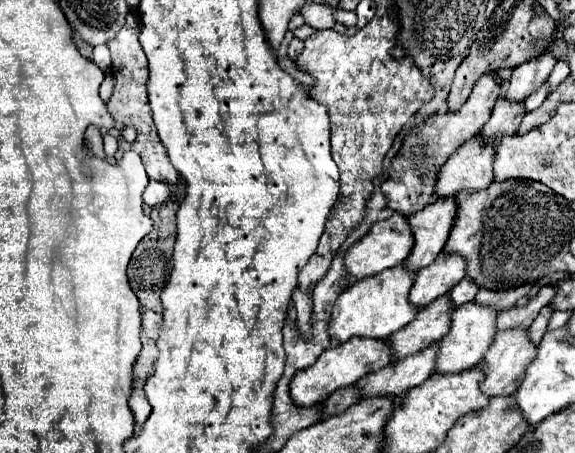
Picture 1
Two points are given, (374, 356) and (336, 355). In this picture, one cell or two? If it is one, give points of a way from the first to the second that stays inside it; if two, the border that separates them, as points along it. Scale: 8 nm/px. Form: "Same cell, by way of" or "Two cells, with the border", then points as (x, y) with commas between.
Same cell, by way of (354, 352)

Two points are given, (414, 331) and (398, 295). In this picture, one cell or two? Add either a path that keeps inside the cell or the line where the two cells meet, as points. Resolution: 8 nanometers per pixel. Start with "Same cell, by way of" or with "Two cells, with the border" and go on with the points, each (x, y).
Two cells, with the border (388, 339), (391, 334), (412, 322), (417, 317), (420, 309)

